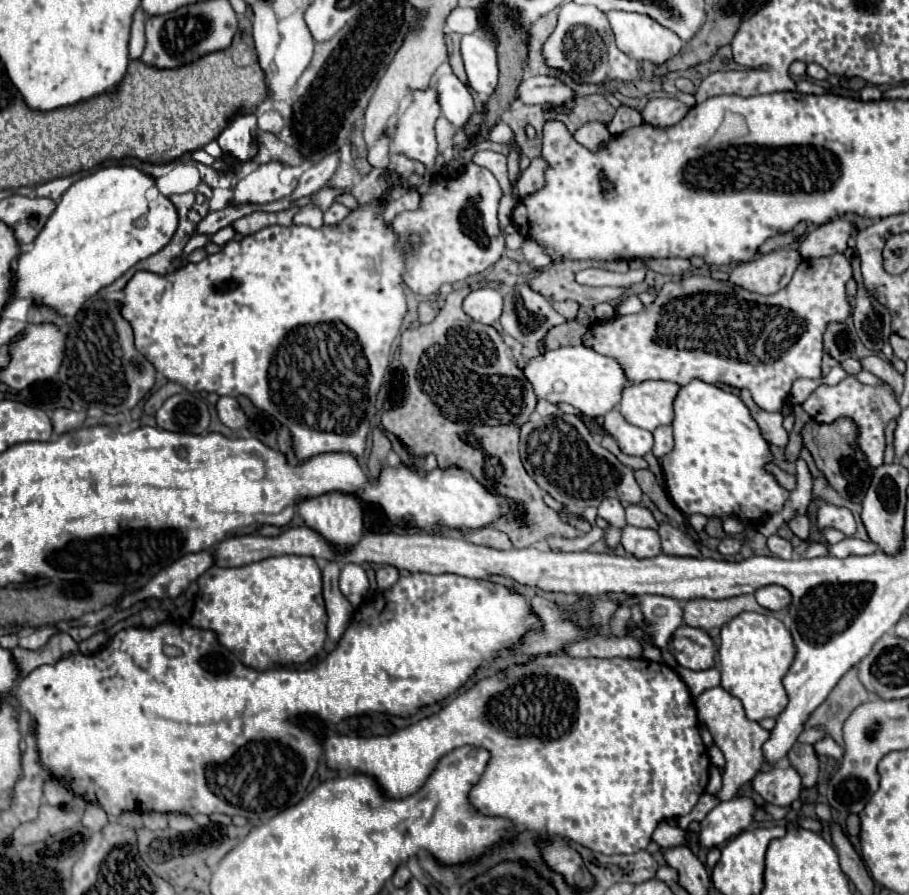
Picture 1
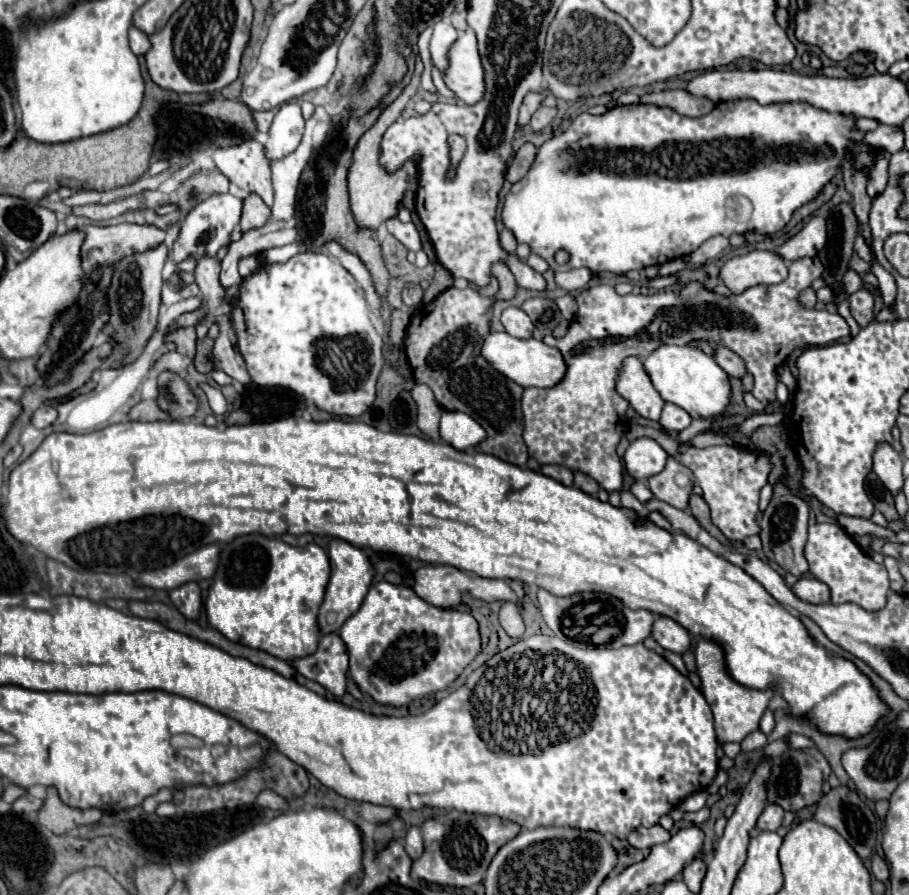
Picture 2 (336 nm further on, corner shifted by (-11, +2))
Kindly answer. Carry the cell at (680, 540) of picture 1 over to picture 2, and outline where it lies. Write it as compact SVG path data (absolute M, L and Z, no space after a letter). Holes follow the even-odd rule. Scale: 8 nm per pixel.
M650 498L646 504L644 504L648 510L656 510L660 512L676 530L682 530L686 536L690 538L696 538L698 532L700 532L700 524L696 522L694 516L690 516L688 512L682 512L680 508L674 508L658 498Z

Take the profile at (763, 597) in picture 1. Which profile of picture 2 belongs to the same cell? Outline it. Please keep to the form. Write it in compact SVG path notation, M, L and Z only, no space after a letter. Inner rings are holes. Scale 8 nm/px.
M802 576L794 586L792 590L796 592L798 598L810 602L810 604L828 604L830 602L830 588L816 580L816 578L810 578L810 576Z

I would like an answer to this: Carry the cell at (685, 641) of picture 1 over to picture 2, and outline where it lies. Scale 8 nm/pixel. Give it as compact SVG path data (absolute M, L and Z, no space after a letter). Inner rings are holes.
M658 616L652 624L652 638L666 650L684 654L690 648L690 634L672 618Z

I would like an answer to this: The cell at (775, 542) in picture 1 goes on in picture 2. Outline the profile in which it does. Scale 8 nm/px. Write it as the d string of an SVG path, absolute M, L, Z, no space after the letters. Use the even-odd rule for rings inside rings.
M812 524L808 528L808 542L804 548L806 560L810 564L810 572L824 584L830 586L832 592L832 604L842 602L856 602L866 610L880 610L886 604L886 592L890 590L890 580L884 564L876 564L870 556L862 552L862 548L854 542L854 538L840 526L840 524Z

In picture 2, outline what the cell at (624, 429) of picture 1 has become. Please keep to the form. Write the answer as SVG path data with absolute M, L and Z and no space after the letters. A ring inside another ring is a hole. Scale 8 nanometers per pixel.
M638 438L626 450L624 464L626 464L626 472L632 478L648 480L654 474L664 470L666 458L668 458L668 454L660 444L656 444L650 438Z

